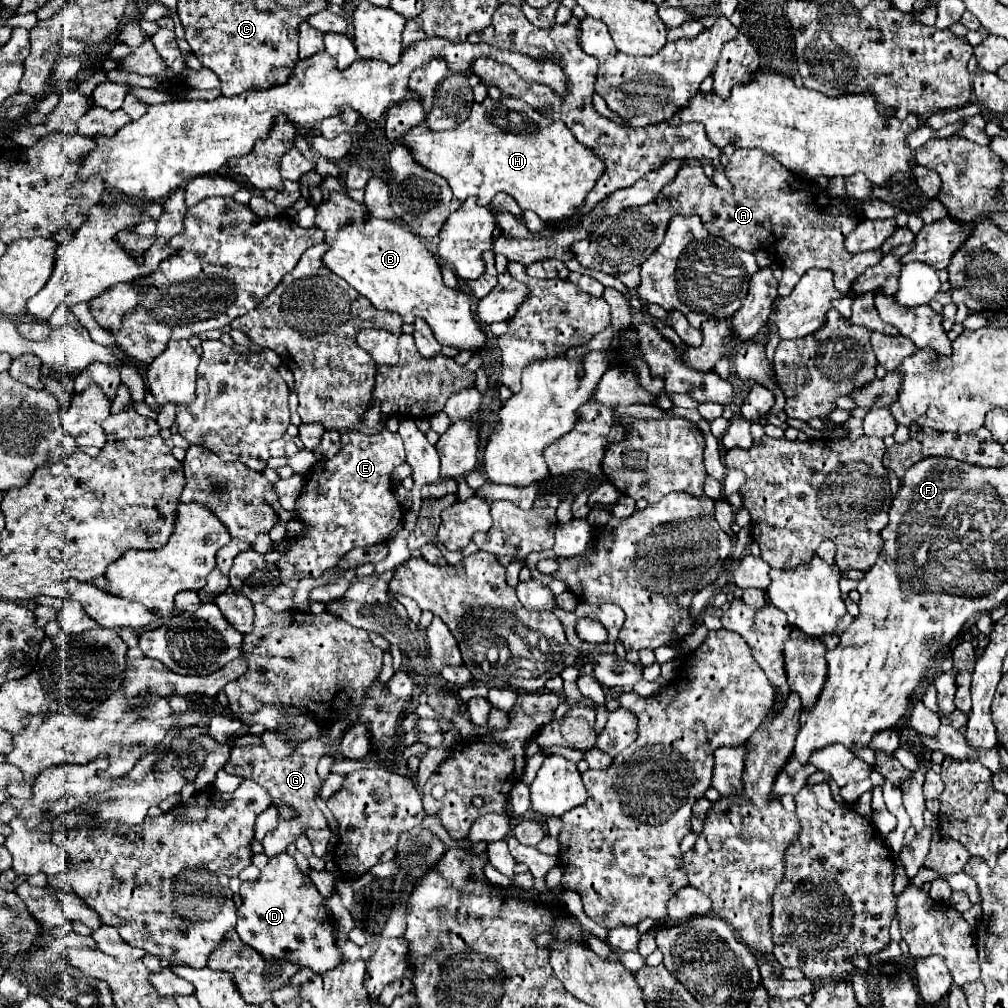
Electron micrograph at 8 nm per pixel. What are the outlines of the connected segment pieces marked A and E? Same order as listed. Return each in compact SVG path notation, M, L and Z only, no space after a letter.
M735 149L725 167L725 175L733 185L733 193L721 191L703 173L703 167L681 167L675 181L665 185L657 199L637 209L625 209L625 213L619 213L613 221L605 221L605 225L599 225L583 241L577 241L573 245L577 261L587 269L605 271L609 275L631 271L661 245L669 219L689 213L697 213L709 233L733 241L733 245L743 251L763 251L775 259L783 271L779 295L789 295L801 275L813 267L829 269L835 277L835 287L845 295L859 273L881 261L883 253L879 249L849 253L843 245L845 237L861 221L865 197L873 195L873 183L867 181L865 175L851 175L845 181L845 195L831 197L811 189L811 179L787 171L761 149Z
M385 429L373 437L357 431L341 435L339 453L331 459L317 461L297 497L297 515L293 519L303 525L303 531L297 533L297 537L285 535L271 543L271 549L281 555L277 569L283 585L303 577L319 579L337 567L351 549L389 539L391 531L403 519L401 503L391 485L391 471L403 461L403 441L397 433Z

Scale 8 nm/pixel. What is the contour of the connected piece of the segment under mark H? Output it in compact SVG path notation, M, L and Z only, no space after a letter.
M487 97L483 103L473 103L473 113L457 129L433 133L425 123L421 123L417 129L405 133L401 141L413 149L415 159L421 165L449 181L453 195L459 201L465 201L467 197L477 197L479 205L488 206L495 193L505 191L517 199L523 211L531 209L547 223L577 213L577 209L585 205L587 193L595 187L601 173L605 173L605 161L593 149L581 145L565 123L543 117L531 105L515 97Z

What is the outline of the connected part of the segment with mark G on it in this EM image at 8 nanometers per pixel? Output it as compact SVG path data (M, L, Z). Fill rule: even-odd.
M309 739L303 741L296 749L285 759L273 759L265 753L265 749L261 749L261 745L243 745L243 747L233 747L231 755L225 763L225 771L229 775L237 775L241 779L253 779L257 781L263 789L267 789L267 793L273 799L281 799L287 805L291 805L297 815L291 819L277 819L277 827L273 831L269 831L263 839L263 853L271 859L279 853L285 853L285 849L295 843L295 839L299 835L305 835L307 829L327 829L327 819L325 815L317 809L315 799L321 791L321 779L317 775L317 763L322 756L329 753L329 746L322 739Z

